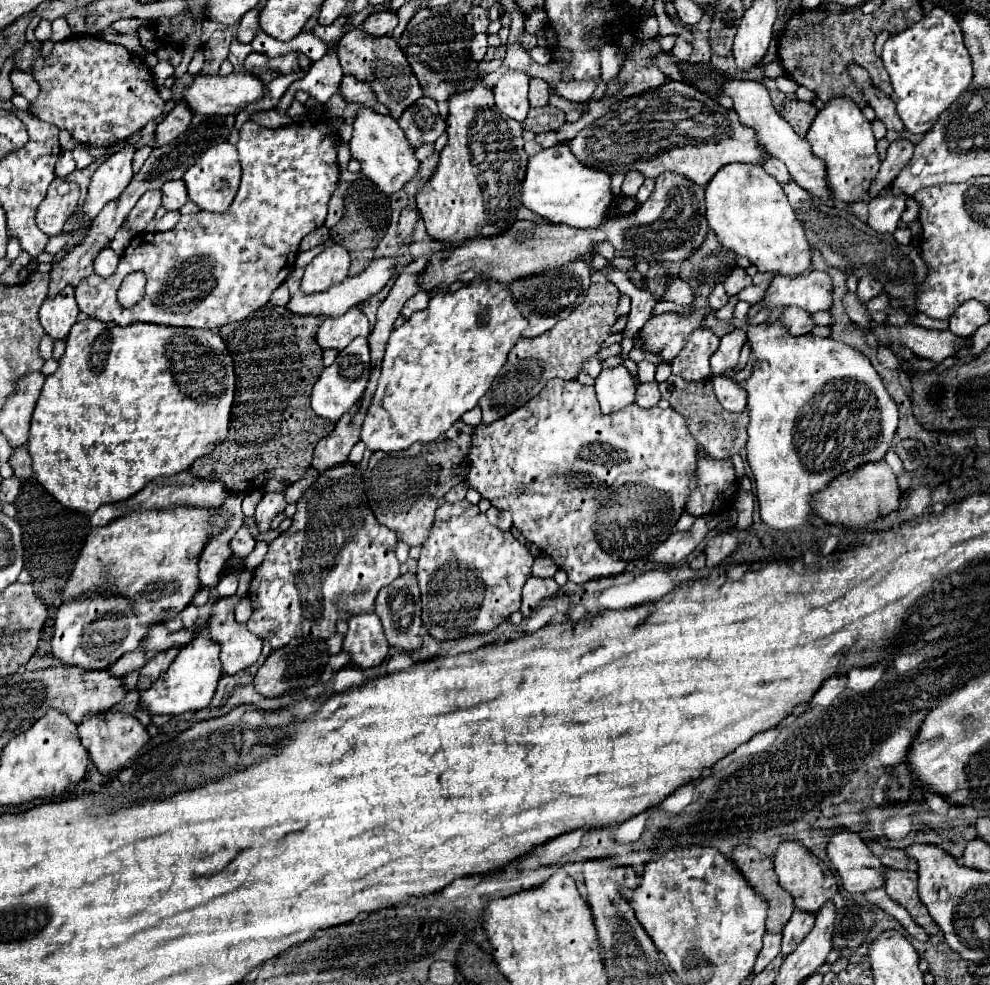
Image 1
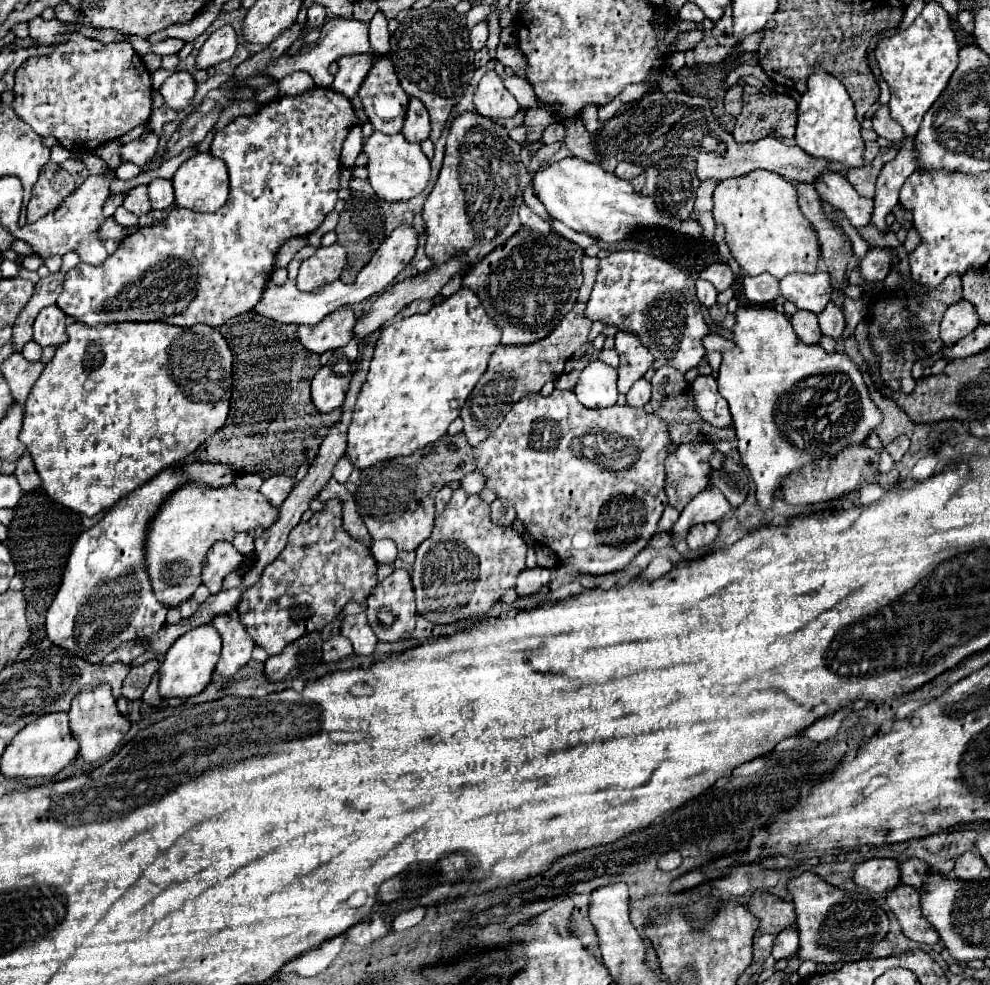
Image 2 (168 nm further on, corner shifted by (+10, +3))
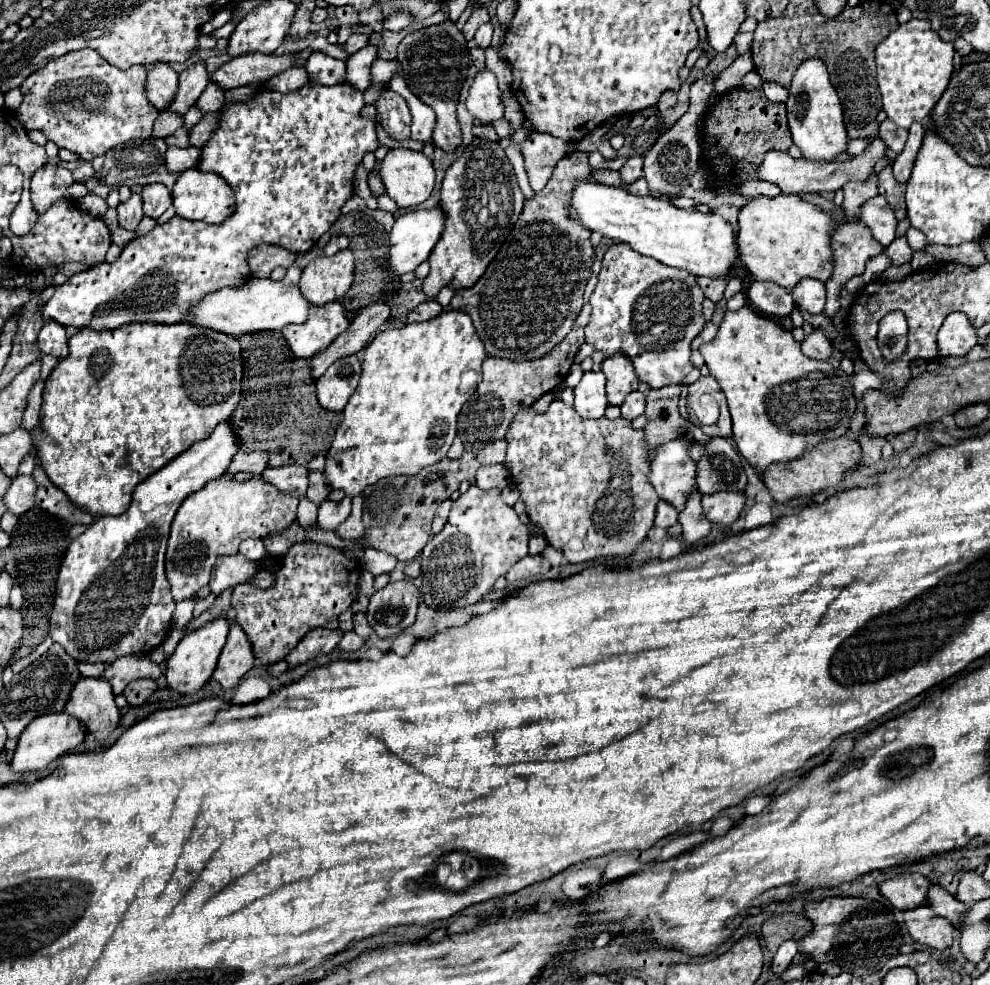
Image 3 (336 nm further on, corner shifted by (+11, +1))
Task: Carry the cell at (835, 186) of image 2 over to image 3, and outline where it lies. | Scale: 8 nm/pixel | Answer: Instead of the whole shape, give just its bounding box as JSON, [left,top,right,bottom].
[861,195,897,247]

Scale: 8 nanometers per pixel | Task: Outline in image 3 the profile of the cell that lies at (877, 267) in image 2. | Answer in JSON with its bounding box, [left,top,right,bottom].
[885,237,913,265]

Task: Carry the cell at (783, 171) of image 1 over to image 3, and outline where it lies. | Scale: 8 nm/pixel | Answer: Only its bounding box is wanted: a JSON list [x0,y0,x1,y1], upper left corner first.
[825,221,883,317]

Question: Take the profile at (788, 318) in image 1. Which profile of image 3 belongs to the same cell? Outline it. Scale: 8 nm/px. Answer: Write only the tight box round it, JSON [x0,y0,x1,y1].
[801,329,833,361]

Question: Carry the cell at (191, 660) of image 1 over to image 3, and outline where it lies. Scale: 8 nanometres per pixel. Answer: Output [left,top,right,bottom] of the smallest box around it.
[165,617,229,693]

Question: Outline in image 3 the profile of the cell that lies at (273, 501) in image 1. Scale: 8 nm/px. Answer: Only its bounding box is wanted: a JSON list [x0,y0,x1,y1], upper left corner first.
[261,465,311,505]

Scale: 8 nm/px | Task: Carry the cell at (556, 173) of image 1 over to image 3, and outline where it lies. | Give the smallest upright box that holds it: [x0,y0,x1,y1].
[571,181,739,277]

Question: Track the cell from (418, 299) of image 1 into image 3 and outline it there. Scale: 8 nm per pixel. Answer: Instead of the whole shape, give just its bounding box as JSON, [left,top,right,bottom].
[407,301,443,323]

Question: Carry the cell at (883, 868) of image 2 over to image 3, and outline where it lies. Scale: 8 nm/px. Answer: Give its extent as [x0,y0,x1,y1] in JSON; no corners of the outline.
[881,873,931,911]

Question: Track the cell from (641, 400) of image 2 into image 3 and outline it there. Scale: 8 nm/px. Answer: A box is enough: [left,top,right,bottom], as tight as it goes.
[621,391,645,421]

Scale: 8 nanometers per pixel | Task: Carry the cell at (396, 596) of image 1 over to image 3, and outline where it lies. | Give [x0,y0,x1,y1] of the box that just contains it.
[367,579,417,637]

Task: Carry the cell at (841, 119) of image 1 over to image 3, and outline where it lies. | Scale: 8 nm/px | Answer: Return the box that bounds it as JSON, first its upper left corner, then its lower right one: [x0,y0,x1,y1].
[785,57,847,161]

